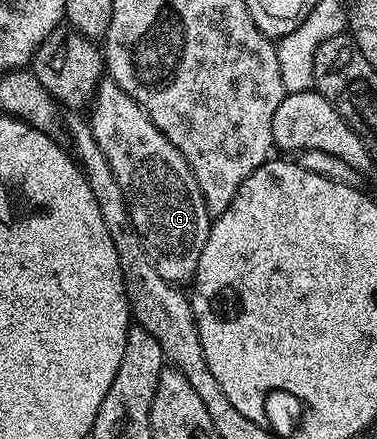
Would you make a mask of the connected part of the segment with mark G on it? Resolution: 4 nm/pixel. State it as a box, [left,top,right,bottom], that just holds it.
[90,82,210,284]

